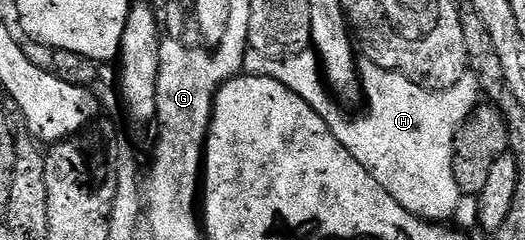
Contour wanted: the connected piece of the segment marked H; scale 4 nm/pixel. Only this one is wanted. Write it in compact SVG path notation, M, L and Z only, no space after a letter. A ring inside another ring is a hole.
M248 50L243 71L248 75L267 75L281 81L305 105L309 105L329 125L333 137L361 161L363 168L397 201L419 219L442 224L451 221L459 207L461 192L453 177L455 138L463 122L481 103L479 83L468 73L444 91L427 91L401 73L381 69L376 63L358 64L362 98L367 98L367 112L350 119L337 104L321 70L314 50L302 51L287 59L265 59L261 53Z

